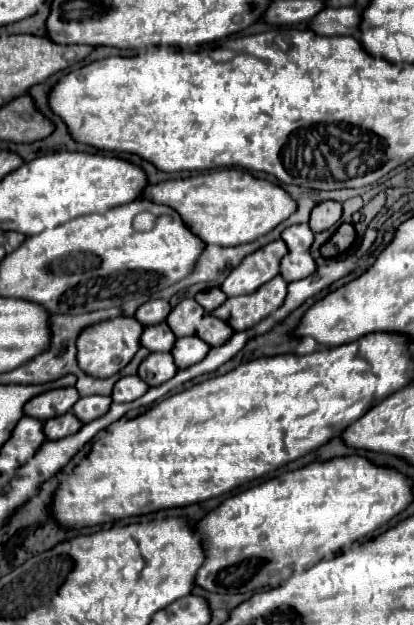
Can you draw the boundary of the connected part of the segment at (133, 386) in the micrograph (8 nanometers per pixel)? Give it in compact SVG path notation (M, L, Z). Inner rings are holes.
M128 375L116 381L110 397L114 403L128 403L142 397L146 391L148 391L148 385L138 375Z

